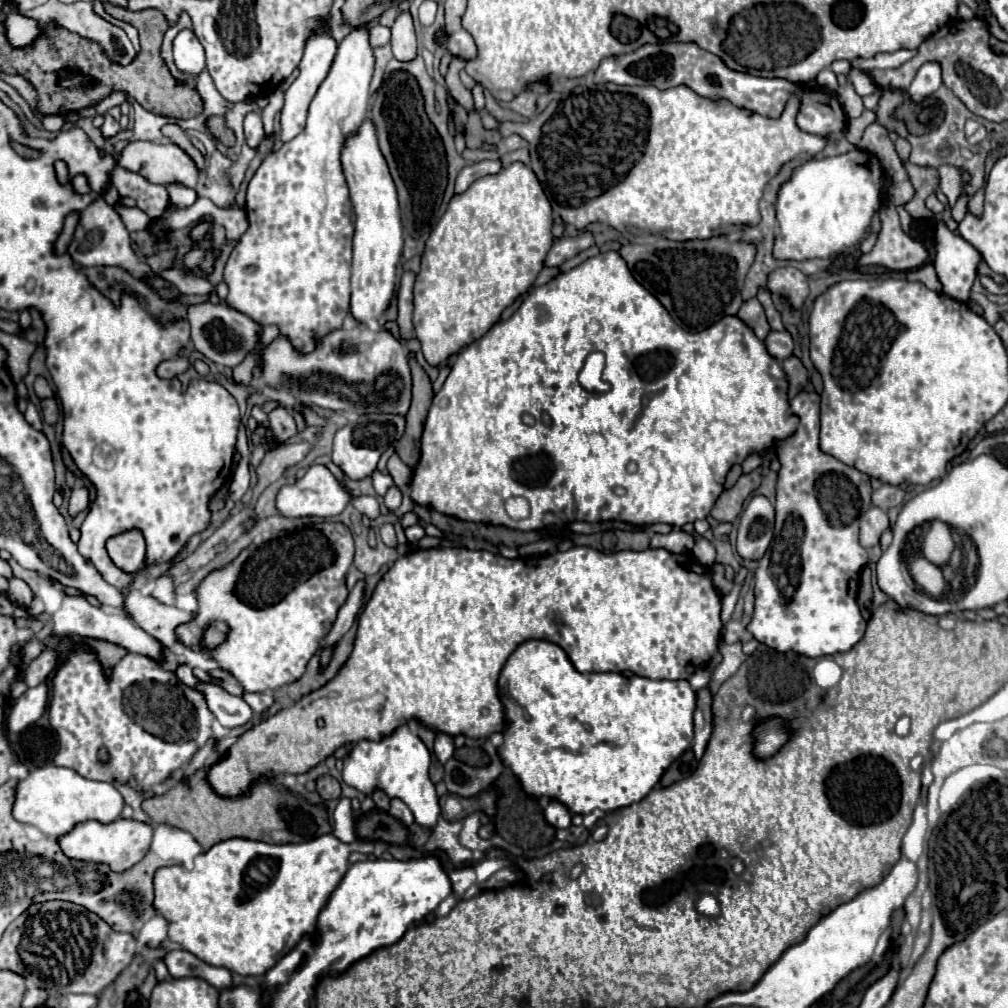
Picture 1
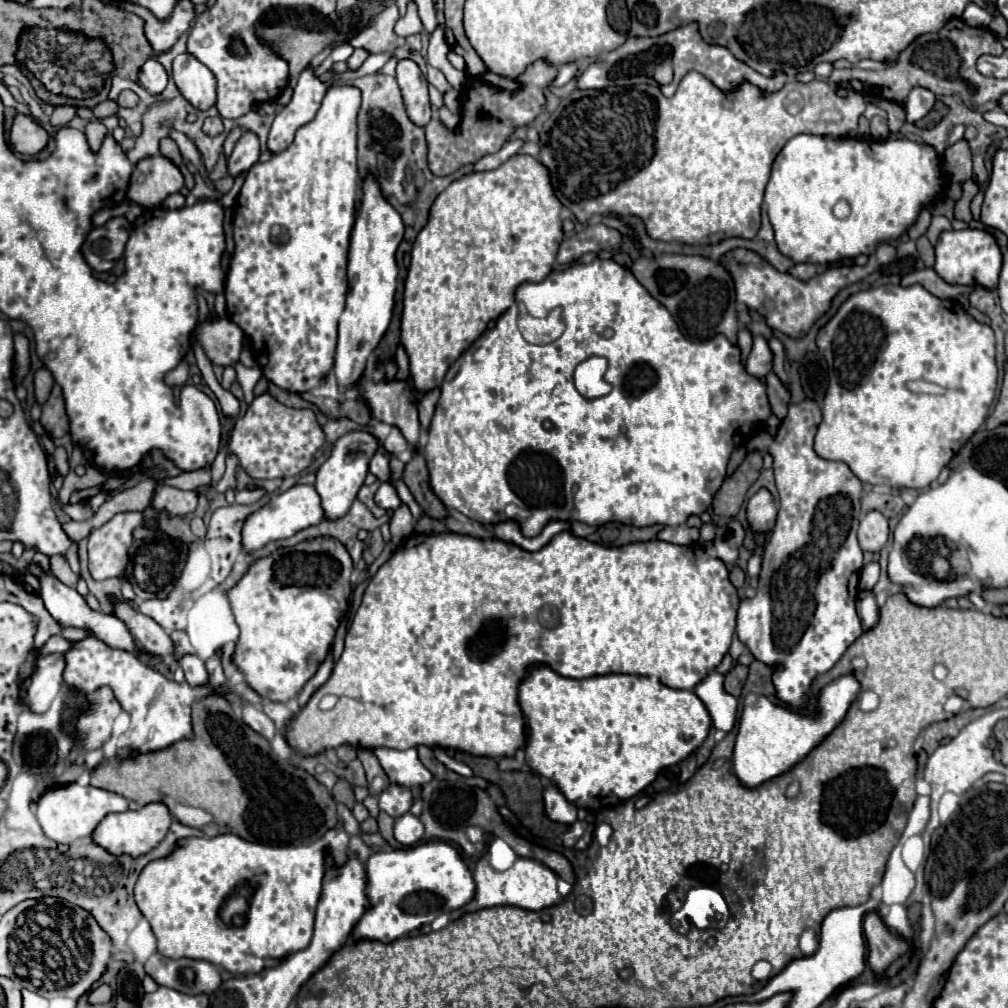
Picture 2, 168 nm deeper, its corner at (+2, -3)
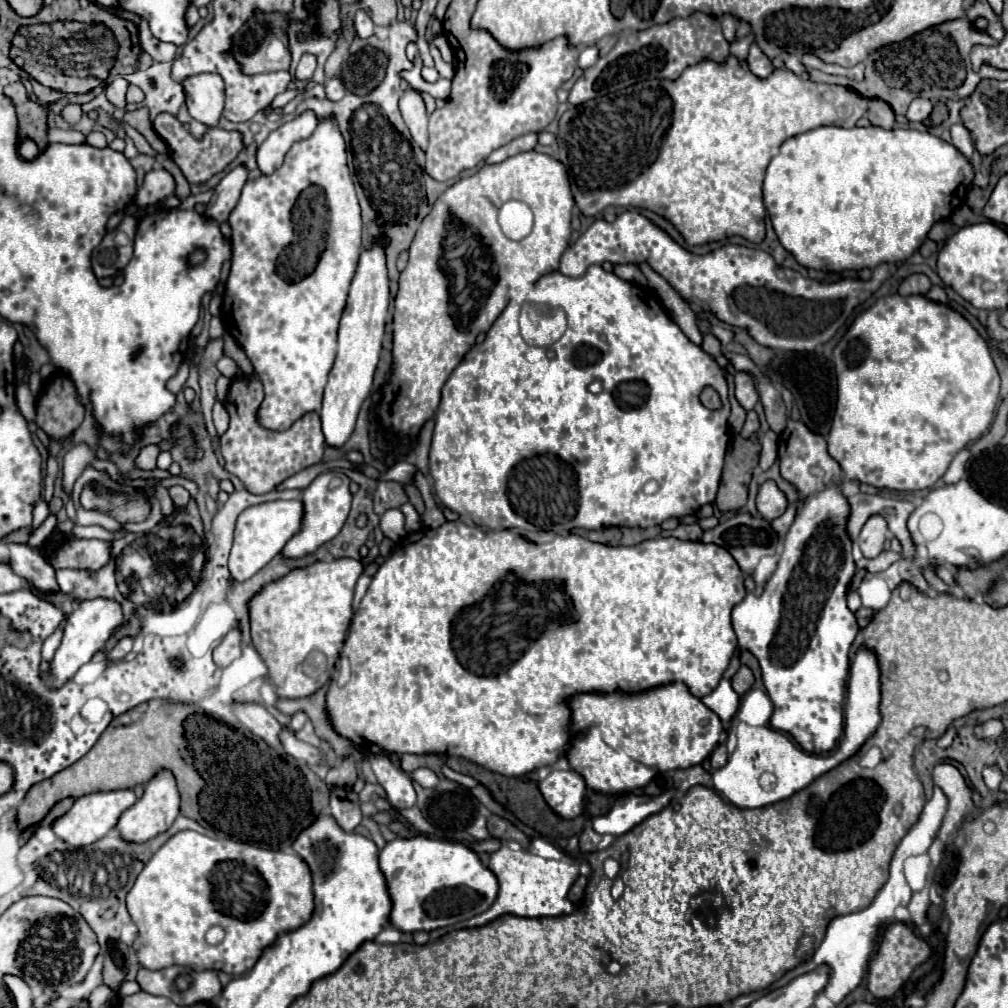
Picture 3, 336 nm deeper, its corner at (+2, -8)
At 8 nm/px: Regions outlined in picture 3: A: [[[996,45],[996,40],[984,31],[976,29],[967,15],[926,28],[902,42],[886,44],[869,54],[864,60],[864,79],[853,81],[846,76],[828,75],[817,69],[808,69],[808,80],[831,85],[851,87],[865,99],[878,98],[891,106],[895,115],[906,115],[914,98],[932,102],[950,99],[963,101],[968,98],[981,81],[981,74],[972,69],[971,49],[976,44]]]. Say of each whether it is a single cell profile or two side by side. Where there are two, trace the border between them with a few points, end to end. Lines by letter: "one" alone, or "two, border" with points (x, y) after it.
A: one

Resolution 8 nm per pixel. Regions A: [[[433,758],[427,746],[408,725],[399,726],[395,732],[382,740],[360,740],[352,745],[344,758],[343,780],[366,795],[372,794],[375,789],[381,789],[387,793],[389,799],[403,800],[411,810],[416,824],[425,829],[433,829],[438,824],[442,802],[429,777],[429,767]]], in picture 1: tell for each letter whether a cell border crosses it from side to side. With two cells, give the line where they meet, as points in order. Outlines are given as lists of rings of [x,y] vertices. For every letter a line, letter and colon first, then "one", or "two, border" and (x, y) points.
A: one

